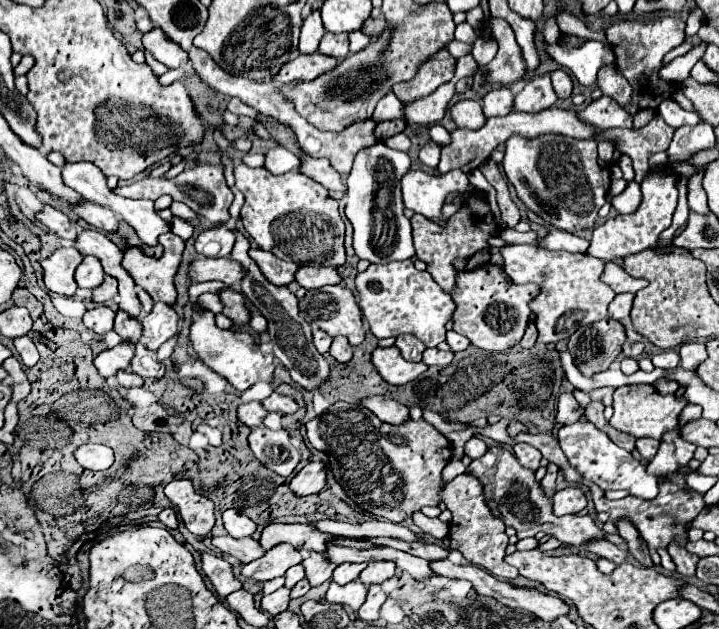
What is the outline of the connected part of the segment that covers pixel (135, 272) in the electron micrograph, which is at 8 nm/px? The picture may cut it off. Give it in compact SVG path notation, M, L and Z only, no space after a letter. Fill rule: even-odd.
M161 235L159 241L165 251L159 259L147 257L139 247L125 245L123 247L123 267L133 277L135 285L145 289L153 301L163 301L167 305L175 305L177 301L177 289L175 289L175 273L181 263L183 253L183 239L177 235Z

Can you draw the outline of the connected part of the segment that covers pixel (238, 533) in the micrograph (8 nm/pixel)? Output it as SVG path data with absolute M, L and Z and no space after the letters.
M227 509L227 511L223 511L221 517L223 517L223 525L225 525L227 533L231 537L235 537L235 539L251 537L253 531L255 531L255 527L257 527L247 515L239 513L237 509Z

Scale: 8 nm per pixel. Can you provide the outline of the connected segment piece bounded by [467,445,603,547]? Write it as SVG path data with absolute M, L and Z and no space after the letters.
M495 445L491 449L487 449L487 453L479 459L475 459L467 471L471 475L475 475L481 485L485 487L485 503L489 505L491 513L495 517L499 517L507 527L513 527L517 531L519 539L525 537L535 537L539 531L547 533L549 537L559 539L565 545L583 545L585 539L601 539L603 531L595 525L595 521L585 515L569 515L569 519L561 519L553 515L553 503L551 499L545 495L541 483L535 479L535 473L527 467L523 467L517 457L509 451L503 449L501 445Z

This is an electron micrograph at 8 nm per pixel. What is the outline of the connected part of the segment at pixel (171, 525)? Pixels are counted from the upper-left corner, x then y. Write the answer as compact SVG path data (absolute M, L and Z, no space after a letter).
M171 507L163 509L157 517L159 517L159 521L161 521L167 529L177 529L177 515L175 515L175 511L173 511Z

